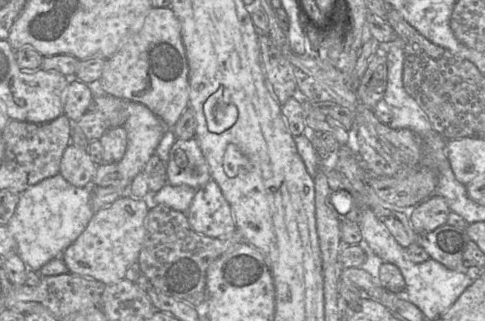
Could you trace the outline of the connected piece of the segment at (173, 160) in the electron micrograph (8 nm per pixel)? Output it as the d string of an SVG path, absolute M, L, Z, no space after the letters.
M196 138L176 139L166 163L166 181L170 185L187 185L194 189L204 186L211 178L209 166Z

